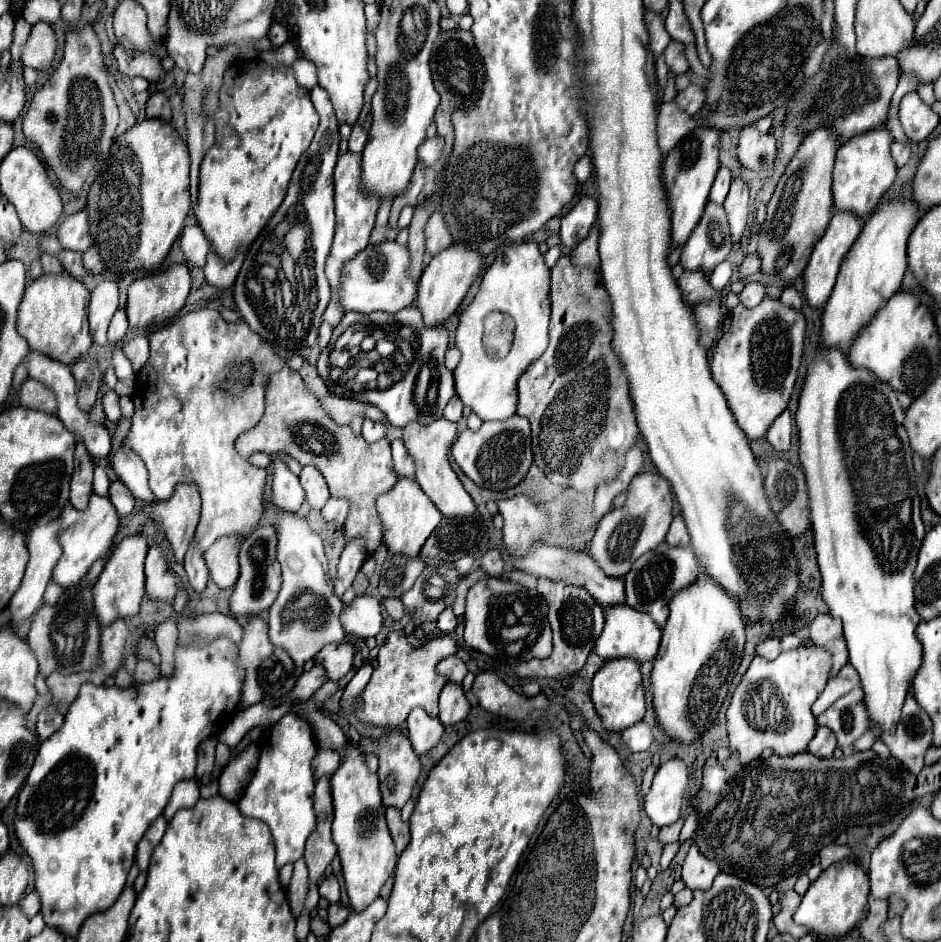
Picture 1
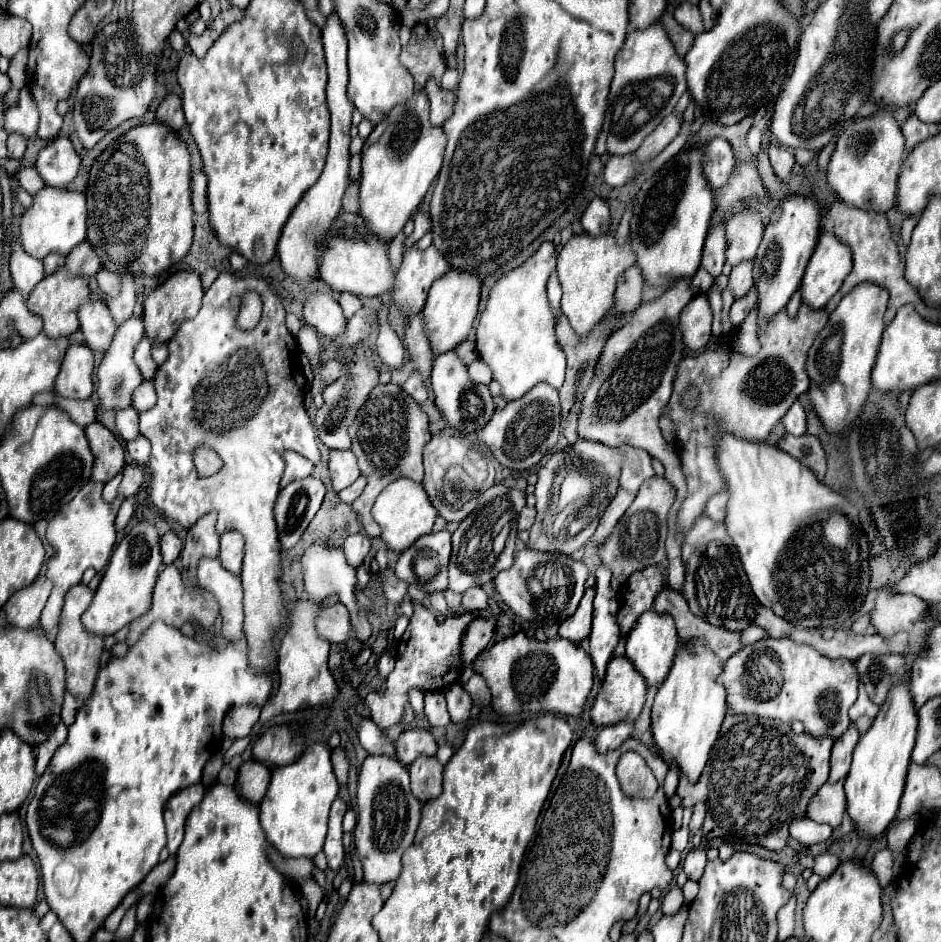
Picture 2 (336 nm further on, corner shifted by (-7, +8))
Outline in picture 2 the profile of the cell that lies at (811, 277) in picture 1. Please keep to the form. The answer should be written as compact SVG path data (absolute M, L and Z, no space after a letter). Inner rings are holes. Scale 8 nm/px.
M821 232L817 248L801 280L803 302L813 310L825 308L851 272L851 266L853 260L847 244L831 232Z

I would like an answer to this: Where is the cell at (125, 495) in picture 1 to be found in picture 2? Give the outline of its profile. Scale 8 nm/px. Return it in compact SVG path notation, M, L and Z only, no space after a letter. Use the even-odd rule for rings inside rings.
M125 466L125 470L123 470L123 482L119 486L119 496L123 496L123 498L133 496L141 488L143 478L145 476L143 476L143 470L139 466Z

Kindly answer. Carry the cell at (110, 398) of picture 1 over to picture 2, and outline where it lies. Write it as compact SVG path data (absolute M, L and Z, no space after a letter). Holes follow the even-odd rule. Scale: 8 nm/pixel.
M101 300L87 302L79 310L79 320L81 320L81 332L85 336L85 344L91 350L107 354L117 326L115 326L105 302L101 302Z

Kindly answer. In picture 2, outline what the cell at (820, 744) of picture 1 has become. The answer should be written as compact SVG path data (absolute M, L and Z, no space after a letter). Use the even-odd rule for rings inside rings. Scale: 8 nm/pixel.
M851 724L847 728L847 732L835 740L833 750L831 750L831 776L829 776L831 784L835 784L847 776L849 766L851 766L851 754L855 750L859 738L861 738L861 732L857 730L855 724Z

